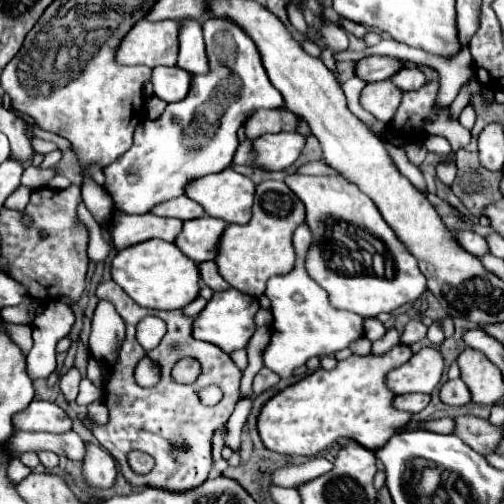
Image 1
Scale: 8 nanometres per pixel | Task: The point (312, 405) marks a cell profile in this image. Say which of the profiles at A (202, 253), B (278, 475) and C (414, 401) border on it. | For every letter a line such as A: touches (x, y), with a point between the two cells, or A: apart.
A: apart
B: touches (313, 456)
C: touches (400, 409)

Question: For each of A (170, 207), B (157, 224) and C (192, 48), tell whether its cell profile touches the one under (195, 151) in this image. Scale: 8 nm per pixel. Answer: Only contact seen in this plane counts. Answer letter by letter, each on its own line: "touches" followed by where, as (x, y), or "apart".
A: touches (166, 201)
B: touches (132, 214)
C: touches (205, 51)

